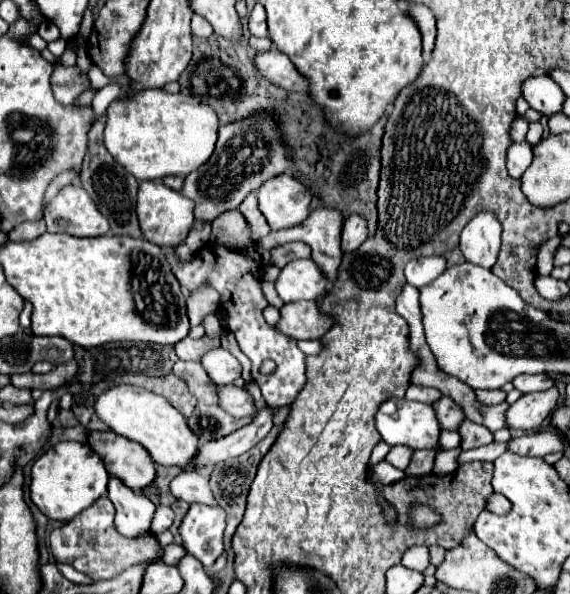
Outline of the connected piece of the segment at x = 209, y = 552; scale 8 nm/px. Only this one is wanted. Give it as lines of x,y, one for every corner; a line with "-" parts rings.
193,503
179,527
183,547
197,557
205,567
211,567
223,553
225,511
221,507
207,507

